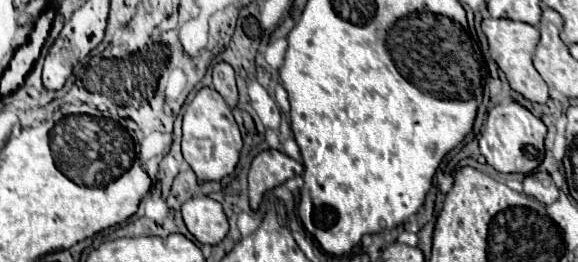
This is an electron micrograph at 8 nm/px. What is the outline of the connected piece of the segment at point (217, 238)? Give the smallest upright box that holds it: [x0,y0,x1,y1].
[182,197,228,245]

